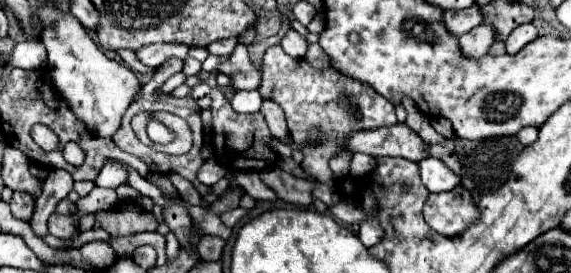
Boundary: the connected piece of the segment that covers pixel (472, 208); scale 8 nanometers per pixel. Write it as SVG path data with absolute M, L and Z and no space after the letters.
M462 185L452 191L430 193L424 203L424 221L440 235L464 233L480 219L480 207Z

